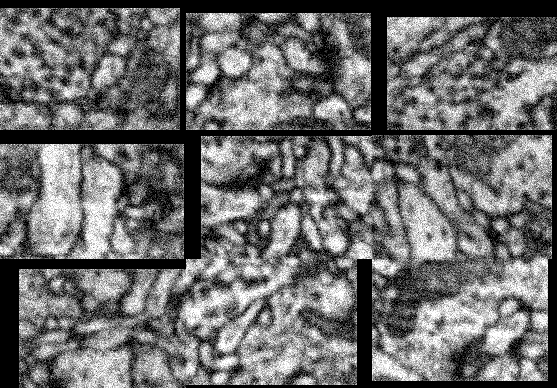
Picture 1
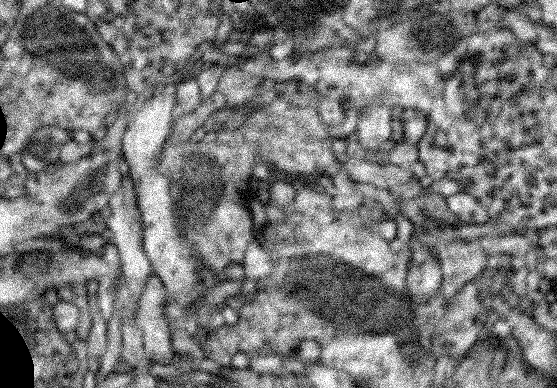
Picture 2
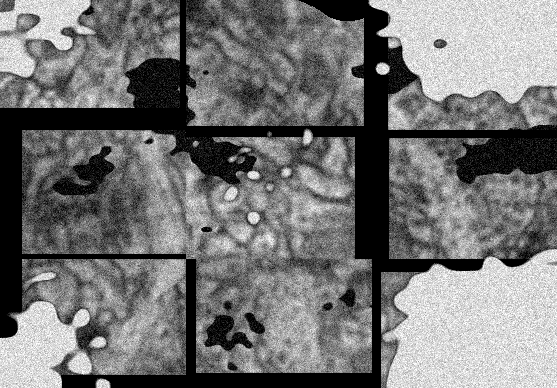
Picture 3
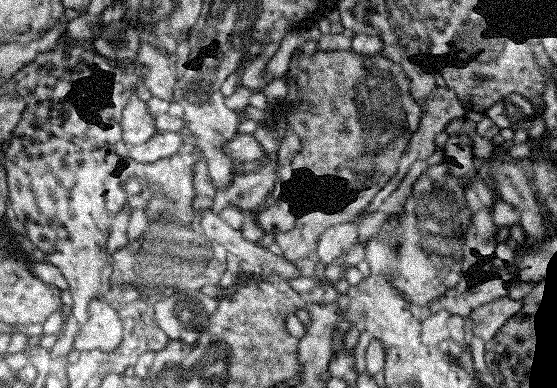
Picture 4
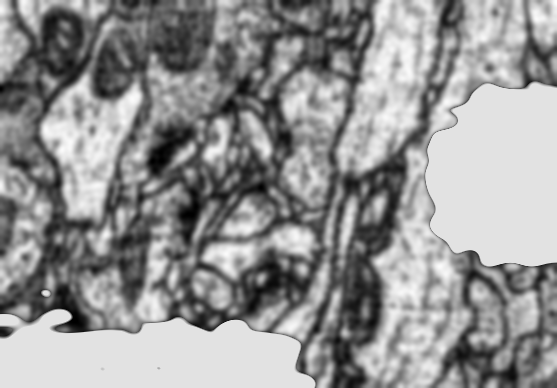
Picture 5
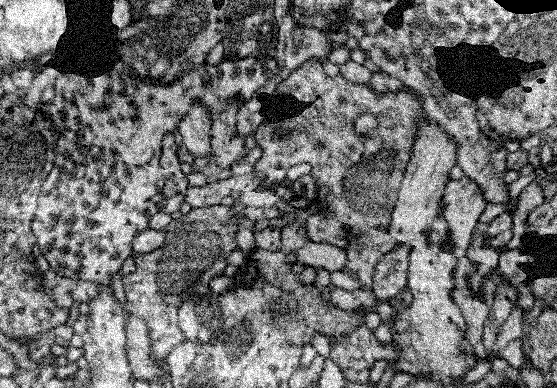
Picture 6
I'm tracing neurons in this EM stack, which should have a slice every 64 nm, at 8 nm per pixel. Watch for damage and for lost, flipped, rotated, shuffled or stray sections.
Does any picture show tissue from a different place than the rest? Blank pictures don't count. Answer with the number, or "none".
5

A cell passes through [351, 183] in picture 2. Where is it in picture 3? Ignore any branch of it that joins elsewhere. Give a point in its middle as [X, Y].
[265, 239]

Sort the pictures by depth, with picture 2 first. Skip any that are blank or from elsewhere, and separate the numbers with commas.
2, 1, 6, 3, 4

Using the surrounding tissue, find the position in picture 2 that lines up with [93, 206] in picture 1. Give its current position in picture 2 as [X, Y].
[131, 233]

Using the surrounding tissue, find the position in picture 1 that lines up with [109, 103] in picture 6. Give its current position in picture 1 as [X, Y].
[478, 80]

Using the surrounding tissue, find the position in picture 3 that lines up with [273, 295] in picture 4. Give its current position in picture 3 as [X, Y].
[277, 276]

